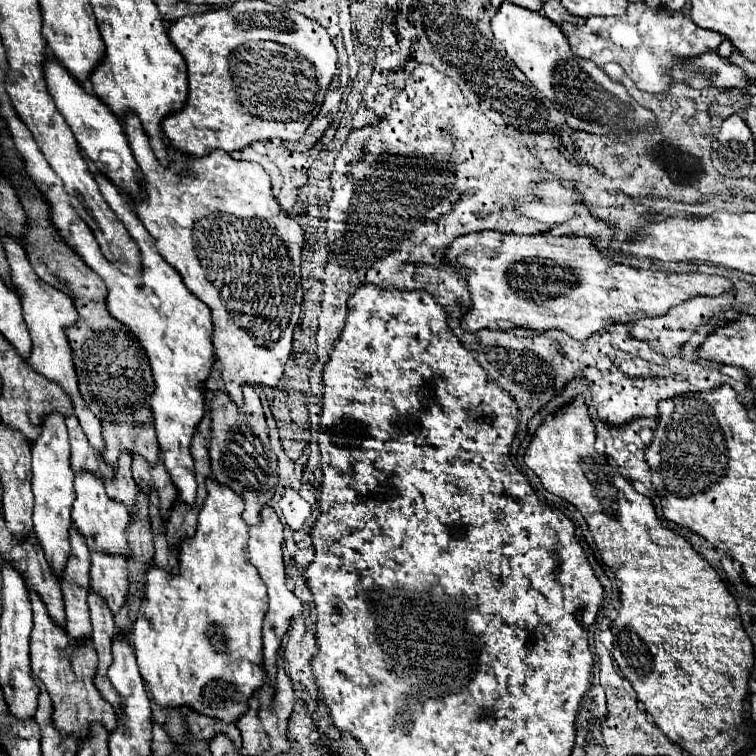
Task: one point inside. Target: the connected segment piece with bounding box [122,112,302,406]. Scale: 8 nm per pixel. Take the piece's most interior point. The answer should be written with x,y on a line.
215,220

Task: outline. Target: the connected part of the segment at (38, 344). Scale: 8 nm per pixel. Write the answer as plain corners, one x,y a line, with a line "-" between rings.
6,242
6,258
10,262
10,270
12,270
12,278
14,278
14,292
18,294
22,308
24,308
24,320
28,324
30,330
30,338
32,338
32,352
30,352
30,366
40,372
46,378
52,378
56,382
60,382
64,386
64,390
70,394
72,404
74,404
74,414
80,420
80,426
84,430
84,434
90,438
90,444
102,452
104,450
104,440
100,434
100,420
94,416
92,410
86,410
86,402
82,402
82,394
78,394
78,374
76,374
76,366
72,360
72,350
70,350
70,342
66,338
66,328
68,326
76,326
78,322
78,312
76,306
72,302
72,298
68,294
64,294
62,290
56,290
54,286
50,286
48,282
44,282
30,266
28,256
24,252
24,248
20,246
20,242

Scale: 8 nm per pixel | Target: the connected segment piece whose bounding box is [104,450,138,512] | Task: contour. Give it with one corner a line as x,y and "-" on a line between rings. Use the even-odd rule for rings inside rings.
122,450
120,458
118,458
118,470
114,472
114,476
108,480
104,478
104,486
106,486
106,494
118,502
122,502
128,512
132,512
134,508
134,502
136,502
136,482
130,474
130,452
128,450

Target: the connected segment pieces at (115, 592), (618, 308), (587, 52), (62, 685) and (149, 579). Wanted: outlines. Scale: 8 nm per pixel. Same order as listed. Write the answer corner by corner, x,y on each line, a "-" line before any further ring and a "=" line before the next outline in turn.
92,554
90,586
108,602
108,608
116,614
128,594
126,558
110,558
110,554
=
494,230
466,234
446,248
446,260
458,266
468,282
470,310
460,322
466,332
480,328
562,330
574,340
586,340
608,324
660,316
692,296
718,296
732,288
730,280
720,275
666,274
616,264
604,258
588,238
552,234
518,236
=
644,2
630,4
624,16
590,16
582,26
564,24
562,32
578,58
592,60
600,68
608,62
618,62
640,90
652,94
664,92
670,86
672,80
668,76
668,66
674,58
698,56
710,48
718,48
724,40
722,34
696,26
690,18
688,6
678,12
668,12
664,8
654,12
=
28,588
28,592
30,592
30,602
32,602
32,612
34,612
34,628
30,636
30,666
32,666
32,672
44,682
54,702
54,724
58,726
60,732
64,734
74,732
80,738
86,736
86,728
92,720
102,722
106,730
110,732
116,726
114,724
116,712
98,694
92,682
94,668
98,664
92,638
72,640
68,632
62,626
54,624
54,620
48,616
48,610
42,598
32,588
=
212,478
206,480
206,488
208,488
208,496
202,504
202,510
198,514
198,528
194,538
186,538
186,542
182,542
182,546
178,548
180,552
180,570
178,574
170,574
166,570
158,570
158,566
150,564
144,574
146,574
146,582
144,582
144,598
140,602
140,612
138,612
138,620
134,622
134,630
132,630
132,644
136,650
136,660
138,660
138,668
140,674
144,678
144,682
150,686
152,698
160,704
160,706
190,706
194,710
198,710
200,714
208,714
208,716
216,716
224,722
236,722
244,712
246,712
246,702
248,698
256,692
256,688
260,688
264,684
264,670
262,670
262,618
266,614
266,584
258,578
258,570
254,570
254,566
250,566
248,560
248,526
242,520
242,510
244,510
244,502
242,498
238,498
238,494
234,494
234,490
230,490
228,486
218,486
218,482
214,482

